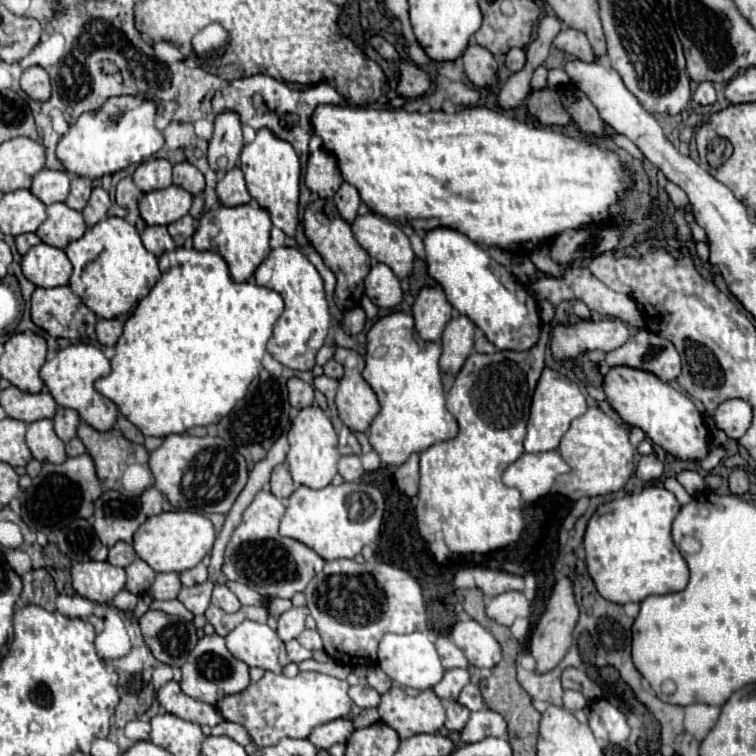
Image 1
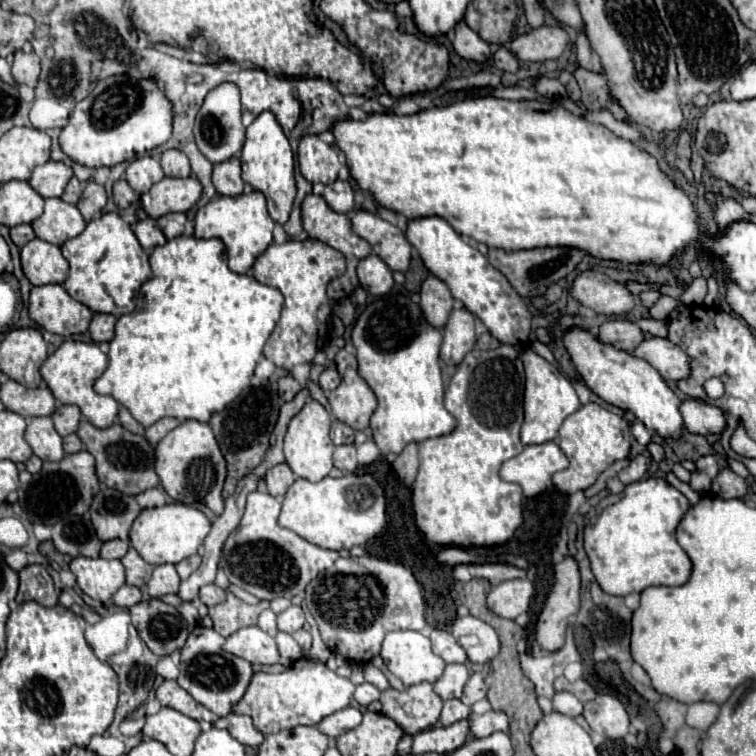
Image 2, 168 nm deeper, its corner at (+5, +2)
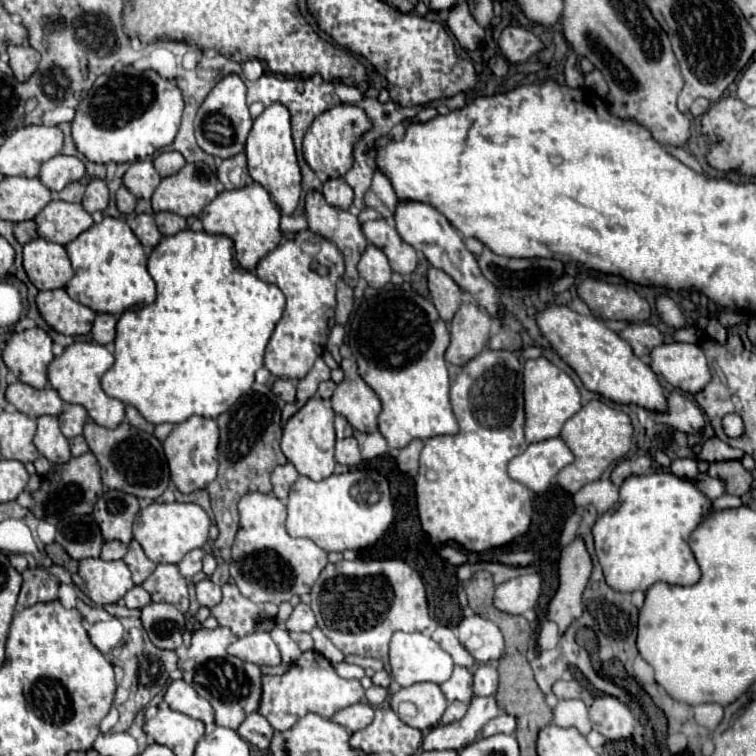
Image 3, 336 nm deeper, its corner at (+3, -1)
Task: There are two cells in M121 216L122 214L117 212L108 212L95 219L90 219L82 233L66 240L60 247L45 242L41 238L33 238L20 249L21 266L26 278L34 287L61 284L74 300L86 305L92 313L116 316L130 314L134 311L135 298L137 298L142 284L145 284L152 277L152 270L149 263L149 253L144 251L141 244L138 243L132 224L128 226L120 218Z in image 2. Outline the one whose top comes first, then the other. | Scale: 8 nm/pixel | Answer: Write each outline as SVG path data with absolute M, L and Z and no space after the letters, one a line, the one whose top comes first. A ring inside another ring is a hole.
M108 212L90 219L82 233L59 247L69 265L68 277L61 286L92 313L130 314L142 284L152 277L149 253L138 243L132 224L128 226L121 216L117 212Z
M33 238L20 249L21 266L32 286L61 284L69 274L69 265L59 246Z

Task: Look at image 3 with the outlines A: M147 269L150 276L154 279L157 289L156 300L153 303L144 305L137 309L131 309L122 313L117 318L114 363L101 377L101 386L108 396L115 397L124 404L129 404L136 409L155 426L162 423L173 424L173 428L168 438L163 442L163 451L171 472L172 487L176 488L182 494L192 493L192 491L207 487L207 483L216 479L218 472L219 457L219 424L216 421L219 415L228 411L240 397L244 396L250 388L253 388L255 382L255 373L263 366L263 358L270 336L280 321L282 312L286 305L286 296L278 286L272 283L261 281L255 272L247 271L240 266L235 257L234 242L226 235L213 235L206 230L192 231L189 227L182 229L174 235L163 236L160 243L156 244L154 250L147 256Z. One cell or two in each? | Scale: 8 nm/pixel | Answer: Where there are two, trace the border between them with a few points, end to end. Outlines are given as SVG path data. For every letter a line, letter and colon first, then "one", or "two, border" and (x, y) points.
A: two, border (215, 419), (194, 414), (181, 422), (173, 424)

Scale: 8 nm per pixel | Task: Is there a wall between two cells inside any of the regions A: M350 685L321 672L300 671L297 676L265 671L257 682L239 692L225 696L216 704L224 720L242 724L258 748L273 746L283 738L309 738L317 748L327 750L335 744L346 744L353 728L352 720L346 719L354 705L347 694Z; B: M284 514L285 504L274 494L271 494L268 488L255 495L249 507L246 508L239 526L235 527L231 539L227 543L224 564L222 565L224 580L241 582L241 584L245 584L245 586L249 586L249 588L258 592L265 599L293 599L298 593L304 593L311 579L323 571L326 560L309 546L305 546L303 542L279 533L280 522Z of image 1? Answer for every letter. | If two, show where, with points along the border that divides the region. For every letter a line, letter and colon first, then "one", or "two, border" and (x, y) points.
A: two, border (345, 718), (337, 717), (322, 723), (315, 727), (308, 736)
B: one

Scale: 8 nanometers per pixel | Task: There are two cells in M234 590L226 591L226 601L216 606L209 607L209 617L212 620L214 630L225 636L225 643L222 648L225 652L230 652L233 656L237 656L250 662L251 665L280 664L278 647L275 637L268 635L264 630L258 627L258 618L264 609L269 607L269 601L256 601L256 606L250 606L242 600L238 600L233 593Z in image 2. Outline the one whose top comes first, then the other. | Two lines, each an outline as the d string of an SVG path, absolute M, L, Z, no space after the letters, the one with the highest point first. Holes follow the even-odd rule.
M226 591L225 602L209 607L214 630L225 637L234 634L239 628L257 625L260 613L269 607L269 601L256 601L256 606L250 606L238 600L233 591Z
M258 625L239 628L234 634L225 637L222 648L251 665L270 667L269 664L281 662L275 637L268 635Z

